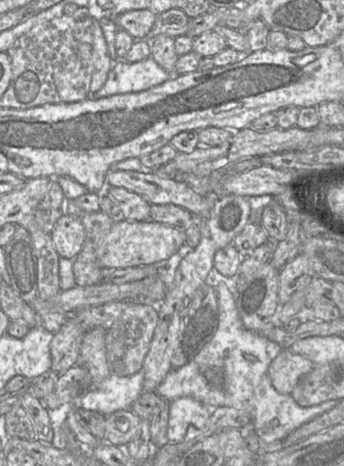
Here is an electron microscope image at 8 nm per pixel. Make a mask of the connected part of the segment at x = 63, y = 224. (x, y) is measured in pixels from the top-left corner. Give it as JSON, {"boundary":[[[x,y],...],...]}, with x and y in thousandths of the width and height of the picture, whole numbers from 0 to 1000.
{"boundary":[[[189,455],[160,479],[145,509],[174,552],[215,556],[238,536],[250,498],[227,466]]]}

